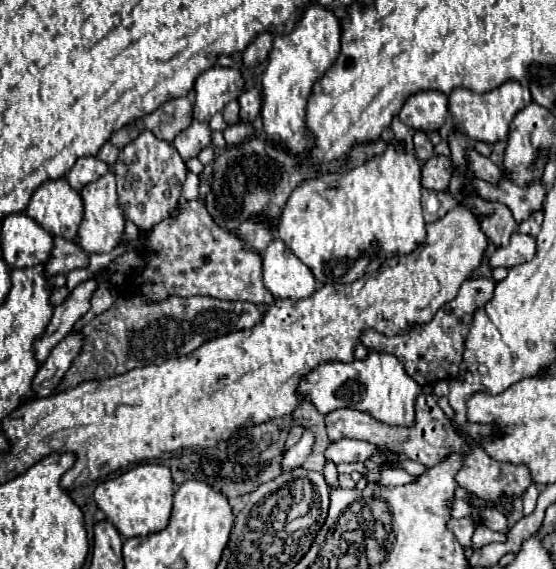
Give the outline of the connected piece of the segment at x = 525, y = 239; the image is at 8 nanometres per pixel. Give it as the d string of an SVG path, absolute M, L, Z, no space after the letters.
M515 233L507 247L499 247L491 255L489 263L491 263L491 267L515 267L519 263L525 263L525 261L533 259L535 253L537 253L535 237L533 235Z

